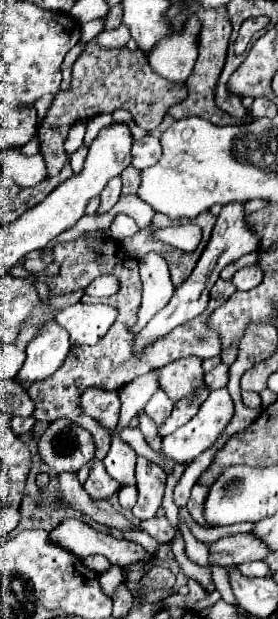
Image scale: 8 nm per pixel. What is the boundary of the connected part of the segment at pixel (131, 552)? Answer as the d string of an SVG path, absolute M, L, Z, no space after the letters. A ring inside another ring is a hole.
M76 518L62 520L50 532L50 542L62 546L64 550L70 550L70 554L76 554L80 560L102 554L110 560L110 564L118 564L122 568L130 566L132 562L150 558L142 546L128 540L118 540L112 534L96 532L92 526Z

